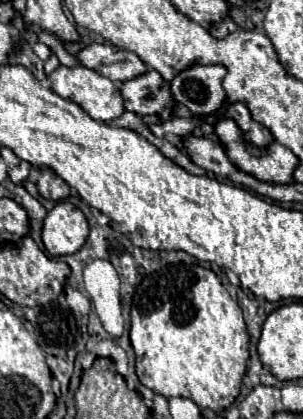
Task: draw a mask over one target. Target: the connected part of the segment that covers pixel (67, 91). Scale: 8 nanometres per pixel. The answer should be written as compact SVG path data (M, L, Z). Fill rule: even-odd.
M60 65L50 77L54 93L78 103L96 121L112 121L124 113L120 89L92 69Z

